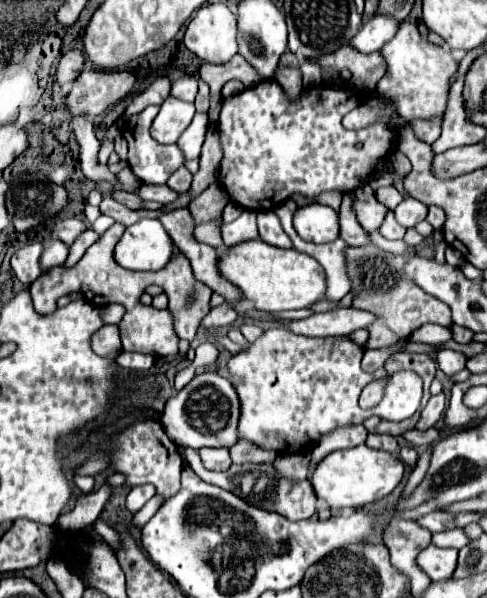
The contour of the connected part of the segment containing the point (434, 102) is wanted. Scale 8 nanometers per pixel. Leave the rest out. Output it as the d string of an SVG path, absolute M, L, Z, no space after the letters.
M407 21L381 51L387 61L387 73L377 83L377 93L393 97L393 101L397 101L399 115L407 123L415 119L443 119L449 101L449 81L459 69L459 63L453 59L453 55L443 47L423 39L417 25Z

